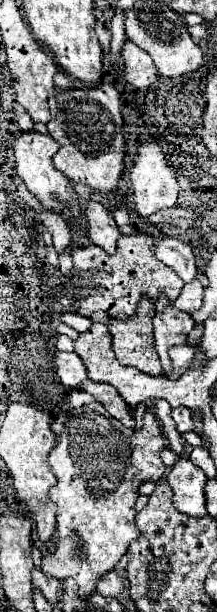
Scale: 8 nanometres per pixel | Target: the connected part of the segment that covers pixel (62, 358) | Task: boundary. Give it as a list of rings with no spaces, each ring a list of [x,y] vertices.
[[[55,353],[55,371],[63,385],[67,387],[79,387],[81,381],[87,379],[85,365],[81,363],[81,357],[75,353]]]

